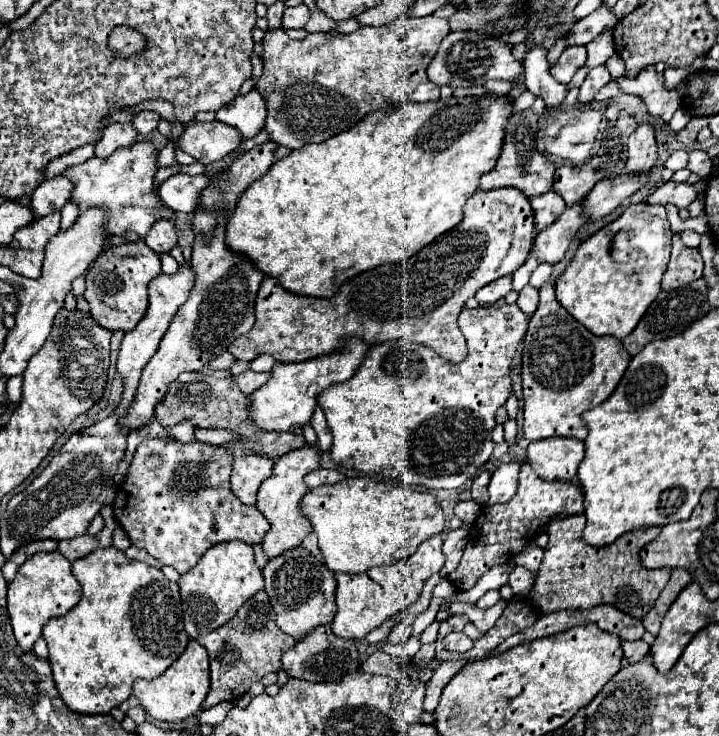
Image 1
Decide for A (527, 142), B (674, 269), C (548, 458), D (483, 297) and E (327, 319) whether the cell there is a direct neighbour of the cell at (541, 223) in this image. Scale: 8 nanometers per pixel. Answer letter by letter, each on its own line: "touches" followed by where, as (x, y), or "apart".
A: touches (541, 193)
B: apart
C: apart
D: apart
E: touches (533, 215)

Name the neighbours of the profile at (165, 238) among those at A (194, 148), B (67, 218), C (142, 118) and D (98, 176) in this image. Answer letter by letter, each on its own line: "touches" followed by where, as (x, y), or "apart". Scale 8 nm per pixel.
A: apart
B: apart
C: apart
D: touches (154, 224)

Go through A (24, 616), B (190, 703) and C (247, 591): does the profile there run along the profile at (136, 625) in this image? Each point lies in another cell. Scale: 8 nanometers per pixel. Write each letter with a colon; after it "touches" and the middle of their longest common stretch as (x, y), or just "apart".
A: touches (73, 605)
B: touches (163, 671)
C: touches (182, 611)

